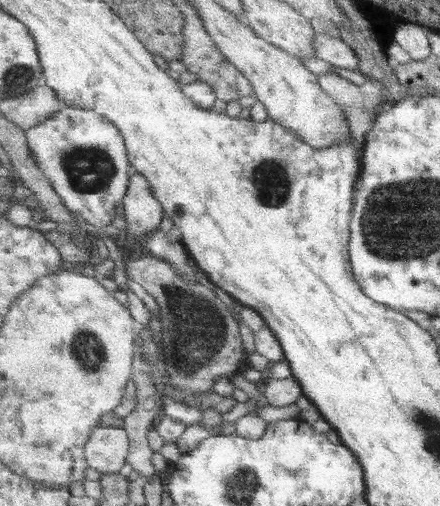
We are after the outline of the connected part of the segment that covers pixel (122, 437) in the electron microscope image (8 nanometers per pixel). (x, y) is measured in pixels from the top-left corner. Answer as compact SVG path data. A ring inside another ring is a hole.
M124 427L98 428L86 446L87 458L91 467L102 474L120 473L129 463L131 439Z

